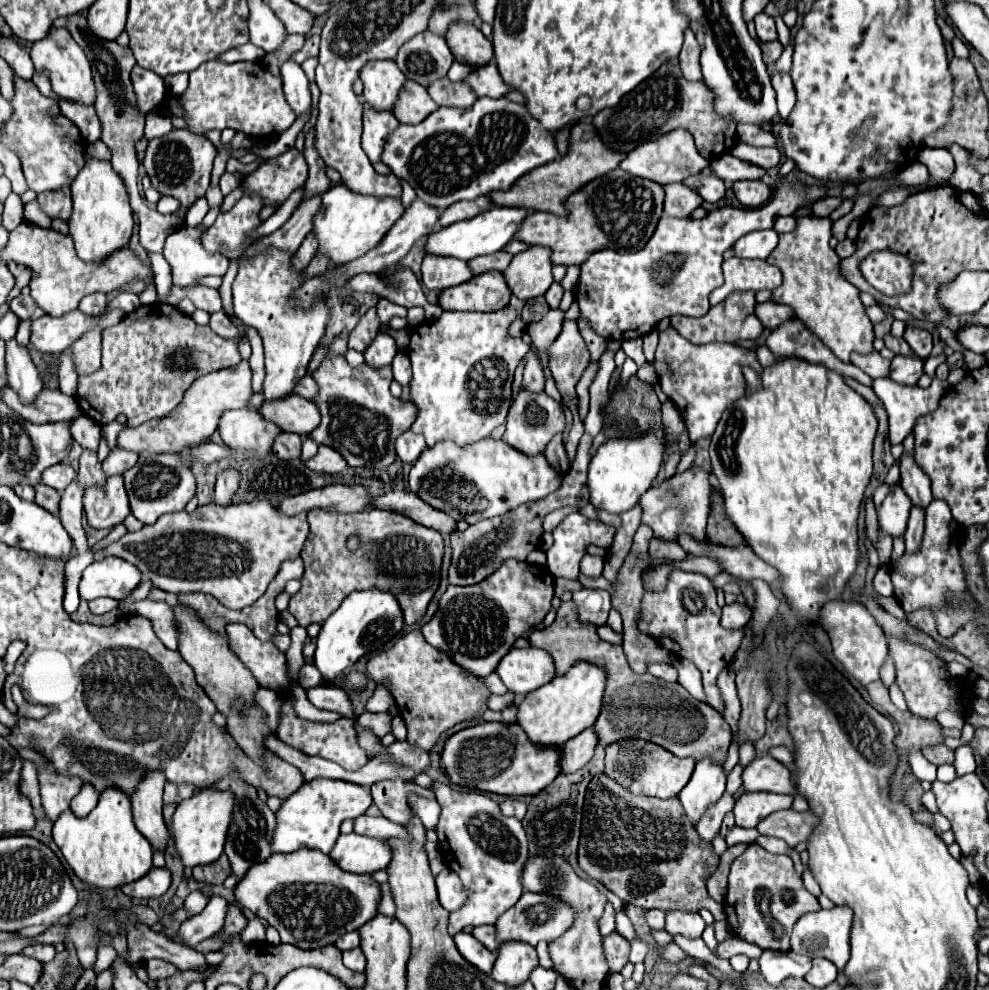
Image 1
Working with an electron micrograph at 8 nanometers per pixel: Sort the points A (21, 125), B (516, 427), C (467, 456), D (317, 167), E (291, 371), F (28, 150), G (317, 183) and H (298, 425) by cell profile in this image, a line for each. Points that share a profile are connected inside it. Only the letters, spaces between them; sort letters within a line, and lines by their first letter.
A F
B
C
D G
E
H

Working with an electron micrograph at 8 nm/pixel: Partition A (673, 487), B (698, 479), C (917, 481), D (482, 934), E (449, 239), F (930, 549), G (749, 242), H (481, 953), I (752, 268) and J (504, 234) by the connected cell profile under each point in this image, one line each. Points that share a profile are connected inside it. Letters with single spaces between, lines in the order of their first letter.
A B
C
D
E J
F
G
H
I

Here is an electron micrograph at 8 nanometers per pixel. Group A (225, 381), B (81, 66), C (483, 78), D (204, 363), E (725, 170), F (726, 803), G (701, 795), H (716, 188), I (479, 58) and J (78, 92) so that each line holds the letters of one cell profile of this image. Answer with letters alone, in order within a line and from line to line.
A
B J
C
D
E
F
G
H
I

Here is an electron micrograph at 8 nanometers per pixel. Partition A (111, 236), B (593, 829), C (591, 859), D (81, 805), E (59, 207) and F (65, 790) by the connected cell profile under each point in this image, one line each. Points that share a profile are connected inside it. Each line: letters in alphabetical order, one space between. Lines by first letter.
A
B C
D
E
F

